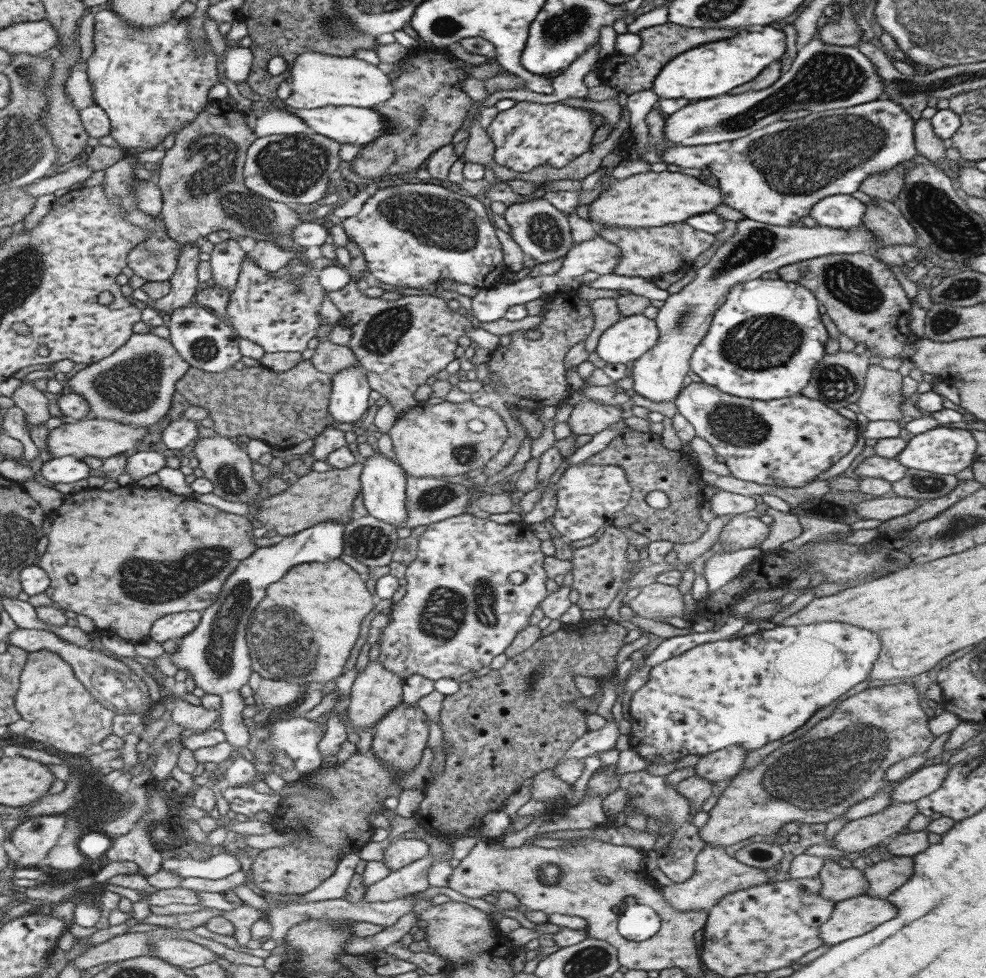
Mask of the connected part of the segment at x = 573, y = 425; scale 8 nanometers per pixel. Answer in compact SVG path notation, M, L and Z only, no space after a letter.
M583 399L573 406L570 419L567 421L572 433L591 434L606 430L608 426L622 422L622 412L615 404L600 403L592 399Z

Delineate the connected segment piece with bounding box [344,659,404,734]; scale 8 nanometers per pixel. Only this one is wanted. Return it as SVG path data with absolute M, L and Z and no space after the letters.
M378 659L374 660L374 662L369 662L367 665L368 666L358 674L356 680L354 680L350 696L351 703L344 714L346 721L351 723L351 727L353 726L356 734L358 734L360 728L375 728L376 723L378 723L386 713L403 702L402 686L404 686L404 680L399 678L395 672L387 670Z

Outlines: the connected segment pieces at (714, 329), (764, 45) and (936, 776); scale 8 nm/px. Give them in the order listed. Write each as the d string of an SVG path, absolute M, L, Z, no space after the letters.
M761 277L740 283L730 290L724 304L714 313L708 333L690 357L690 370L698 374L702 382L740 398L768 401L800 396L811 378L811 371L826 354L829 336L818 306L815 294L795 282Z
M770 25L758 29L742 30L732 38L704 43L694 50L686 50L672 58L656 75L652 89L661 99L688 98L691 102L726 94L730 88L754 80L770 63L778 60L786 50L786 35Z
M943 758L936 765L922 766L912 772L900 781L898 786L894 786L892 803L914 802L932 794L942 786L950 768L946 758Z

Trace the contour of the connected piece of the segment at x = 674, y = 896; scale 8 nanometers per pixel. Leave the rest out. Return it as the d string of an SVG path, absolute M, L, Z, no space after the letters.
M705 845L705 847L696 856L696 870L687 882L675 883L672 886L658 885L661 894L666 897L670 907L678 911L692 911L692 909L706 909L709 911L720 901L720 898L732 891L746 889L750 886L759 886L767 883L768 874L763 866L755 867L748 864L742 864L736 857L729 856L725 847L720 845Z

